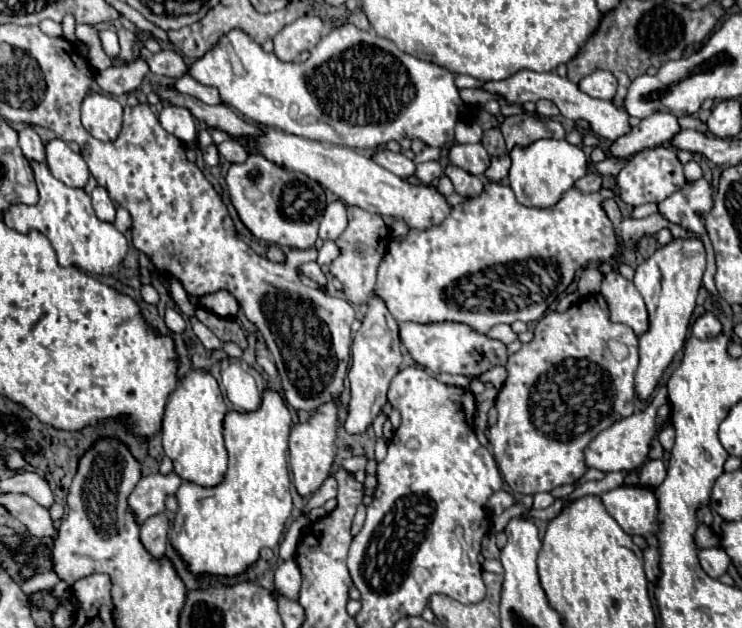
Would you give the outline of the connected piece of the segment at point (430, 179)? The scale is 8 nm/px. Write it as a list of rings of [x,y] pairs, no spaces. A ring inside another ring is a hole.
[[[430,161],[430,163],[420,163],[418,165],[418,171],[416,171],[416,177],[426,183],[426,185],[432,185],[436,183],[440,177],[444,175],[444,169],[438,161]]]

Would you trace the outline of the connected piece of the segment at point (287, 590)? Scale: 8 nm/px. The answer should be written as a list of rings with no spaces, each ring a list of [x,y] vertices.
[[[294,559],[280,563],[276,569],[276,581],[274,581],[274,599],[278,599],[278,593],[282,597],[290,597],[292,601],[298,599],[298,589],[302,585],[302,573],[298,573],[298,565],[294,565]]]

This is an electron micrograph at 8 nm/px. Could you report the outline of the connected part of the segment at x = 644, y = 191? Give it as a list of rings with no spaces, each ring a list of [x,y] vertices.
[[[664,145],[660,147],[652,147],[652,149],[644,149],[638,151],[628,165],[618,173],[618,187],[620,187],[620,197],[630,203],[630,205],[644,205],[650,201],[664,201],[666,197],[670,197],[672,193],[676,193],[678,189],[684,187],[686,179],[682,173],[682,163],[676,157],[674,149],[668,149]]]

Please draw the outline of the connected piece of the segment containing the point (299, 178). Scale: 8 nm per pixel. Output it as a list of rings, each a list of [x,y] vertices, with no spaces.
[[[248,155],[240,165],[232,165],[226,175],[230,199],[254,237],[290,249],[310,249],[318,239],[318,225],[326,209],[324,189],[304,173],[286,171],[260,155]]]

